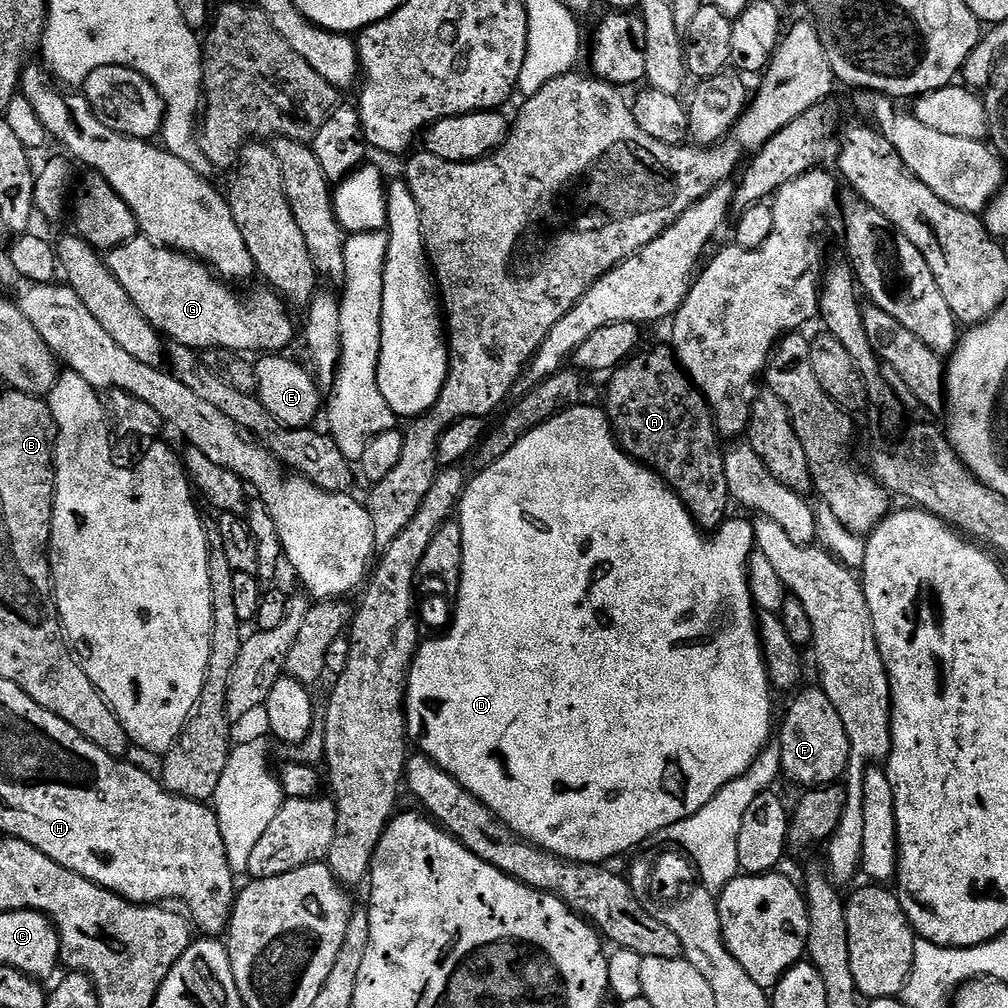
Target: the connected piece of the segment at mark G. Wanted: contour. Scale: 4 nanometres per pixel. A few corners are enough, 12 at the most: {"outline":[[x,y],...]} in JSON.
{"outline":[[143,234],[107,253],[161,337],[280,354],[289,305],[243,300],[207,264]]}

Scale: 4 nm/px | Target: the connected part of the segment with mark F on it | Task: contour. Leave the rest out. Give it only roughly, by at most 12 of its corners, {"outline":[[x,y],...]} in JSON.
{"outline":[[823,688],[791,697],[778,724],[783,779],[837,783],[850,738]]}

